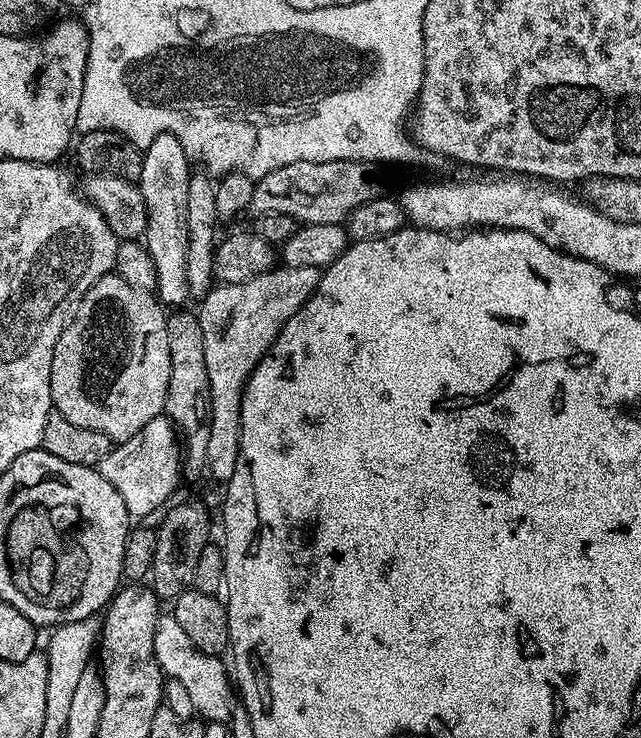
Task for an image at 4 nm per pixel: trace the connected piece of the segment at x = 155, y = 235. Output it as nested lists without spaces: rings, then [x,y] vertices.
[[[163,132],[150,142],[148,148],[143,149],[144,161],[140,171],[140,193],[146,202],[148,211],[148,225],[142,237],[142,243],[147,248],[150,258],[154,262],[156,270],[155,295],[161,305],[176,304],[172,306],[184,306],[189,303],[188,283],[186,282],[186,254],[188,253],[188,215],[186,214],[186,194],[190,190],[190,178],[193,169],[186,150],[182,150],[182,142],[172,132]]]

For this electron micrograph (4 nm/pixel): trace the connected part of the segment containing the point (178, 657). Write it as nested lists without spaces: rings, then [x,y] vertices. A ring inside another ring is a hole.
[[[161,614],[158,618],[154,630],[154,658],[156,665],[160,667],[160,671],[168,680],[182,682],[186,694],[190,694],[190,702],[194,702],[197,717],[208,722],[231,720],[234,692],[230,687],[230,672],[225,661],[221,657],[199,652],[194,646],[194,642],[190,642],[186,630],[182,630],[182,626],[178,626],[175,615]]]

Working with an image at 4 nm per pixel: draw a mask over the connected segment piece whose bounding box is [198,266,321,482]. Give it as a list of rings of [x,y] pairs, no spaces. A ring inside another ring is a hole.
[[[277,266],[271,272],[250,278],[241,284],[217,283],[211,292],[198,304],[198,315],[202,326],[202,347],[206,354],[206,375],[210,377],[210,398],[212,417],[210,418],[210,442],[206,442],[206,472],[220,482],[234,478],[234,466],[238,466],[240,453],[240,407],[244,397],[244,387],[248,385],[248,375],[272,349],[282,326],[316,293],[321,269],[314,266],[286,268]]]

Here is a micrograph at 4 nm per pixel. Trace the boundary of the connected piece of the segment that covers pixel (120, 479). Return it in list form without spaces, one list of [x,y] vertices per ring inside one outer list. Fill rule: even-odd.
[[[161,414],[146,422],[134,438],[119,441],[98,465],[98,470],[106,482],[118,490],[122,502],[126,502],[129,517],[146,518],[151,512],[160,512],[181,487],[182,481],[182,444],[172,421]]]

